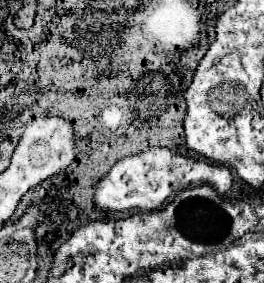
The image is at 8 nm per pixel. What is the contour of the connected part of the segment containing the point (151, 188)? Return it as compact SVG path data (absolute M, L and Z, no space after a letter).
M148 148L140 154L126 156L98 182L96 204L106 210L158 210L172 194L182 192L190 186L210 184L220 196L232 188L232 174L224 166L198 162L182 154L174 154L168 148Z

